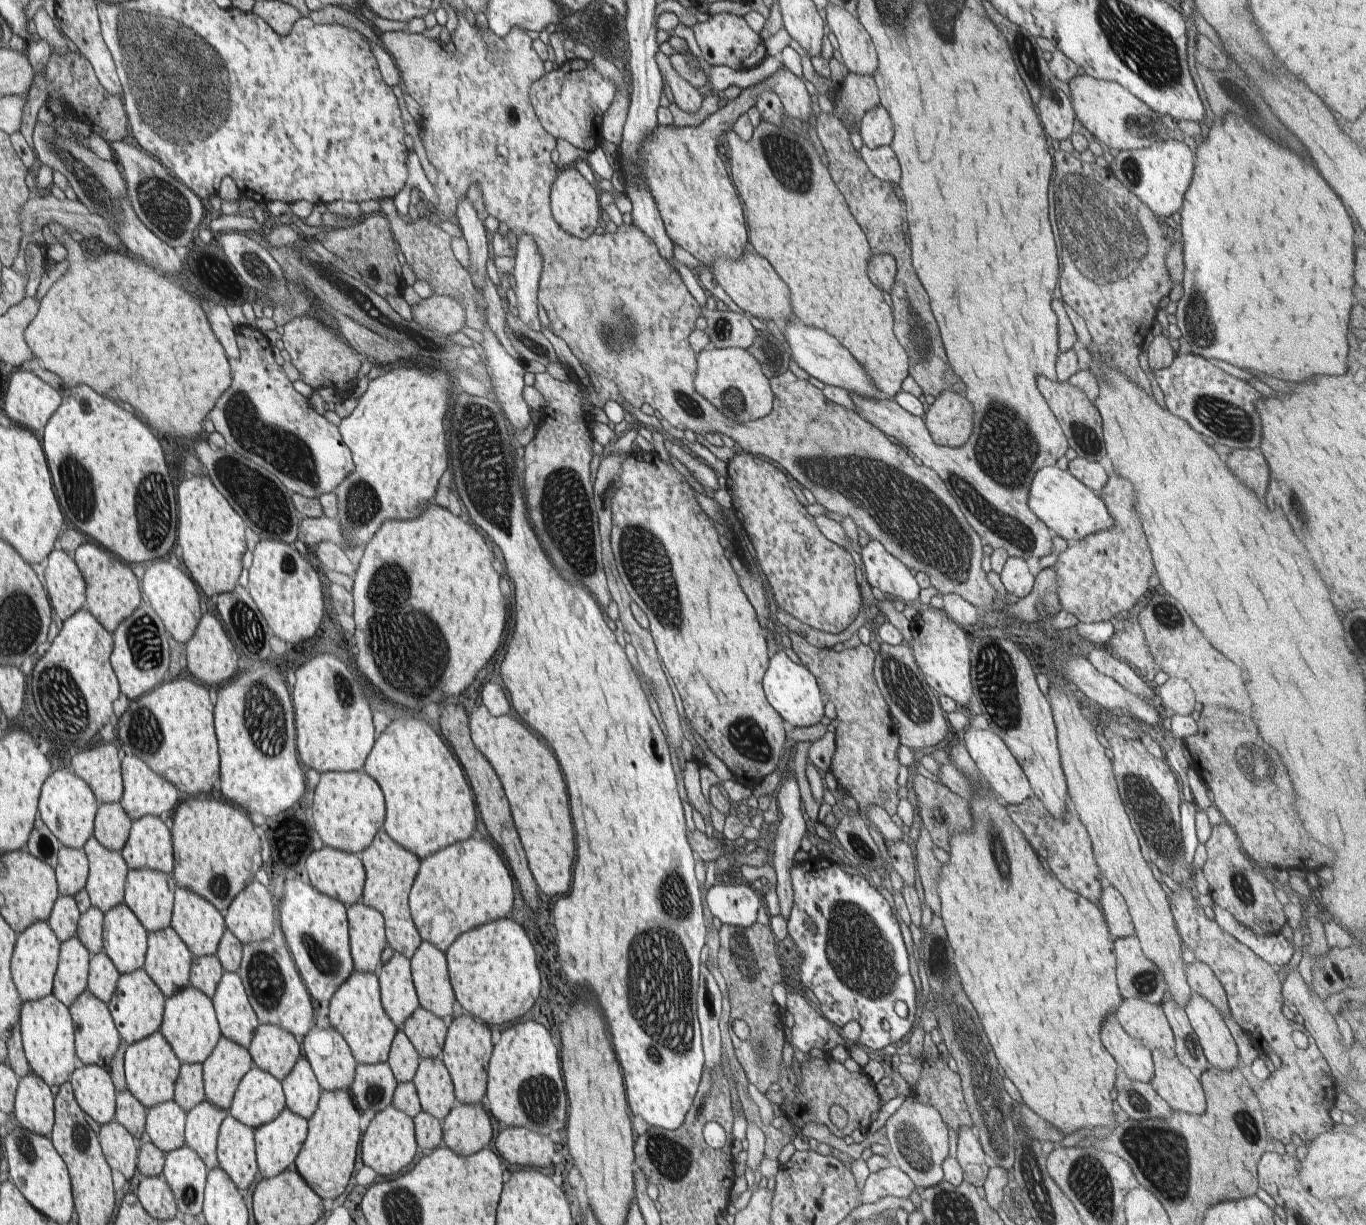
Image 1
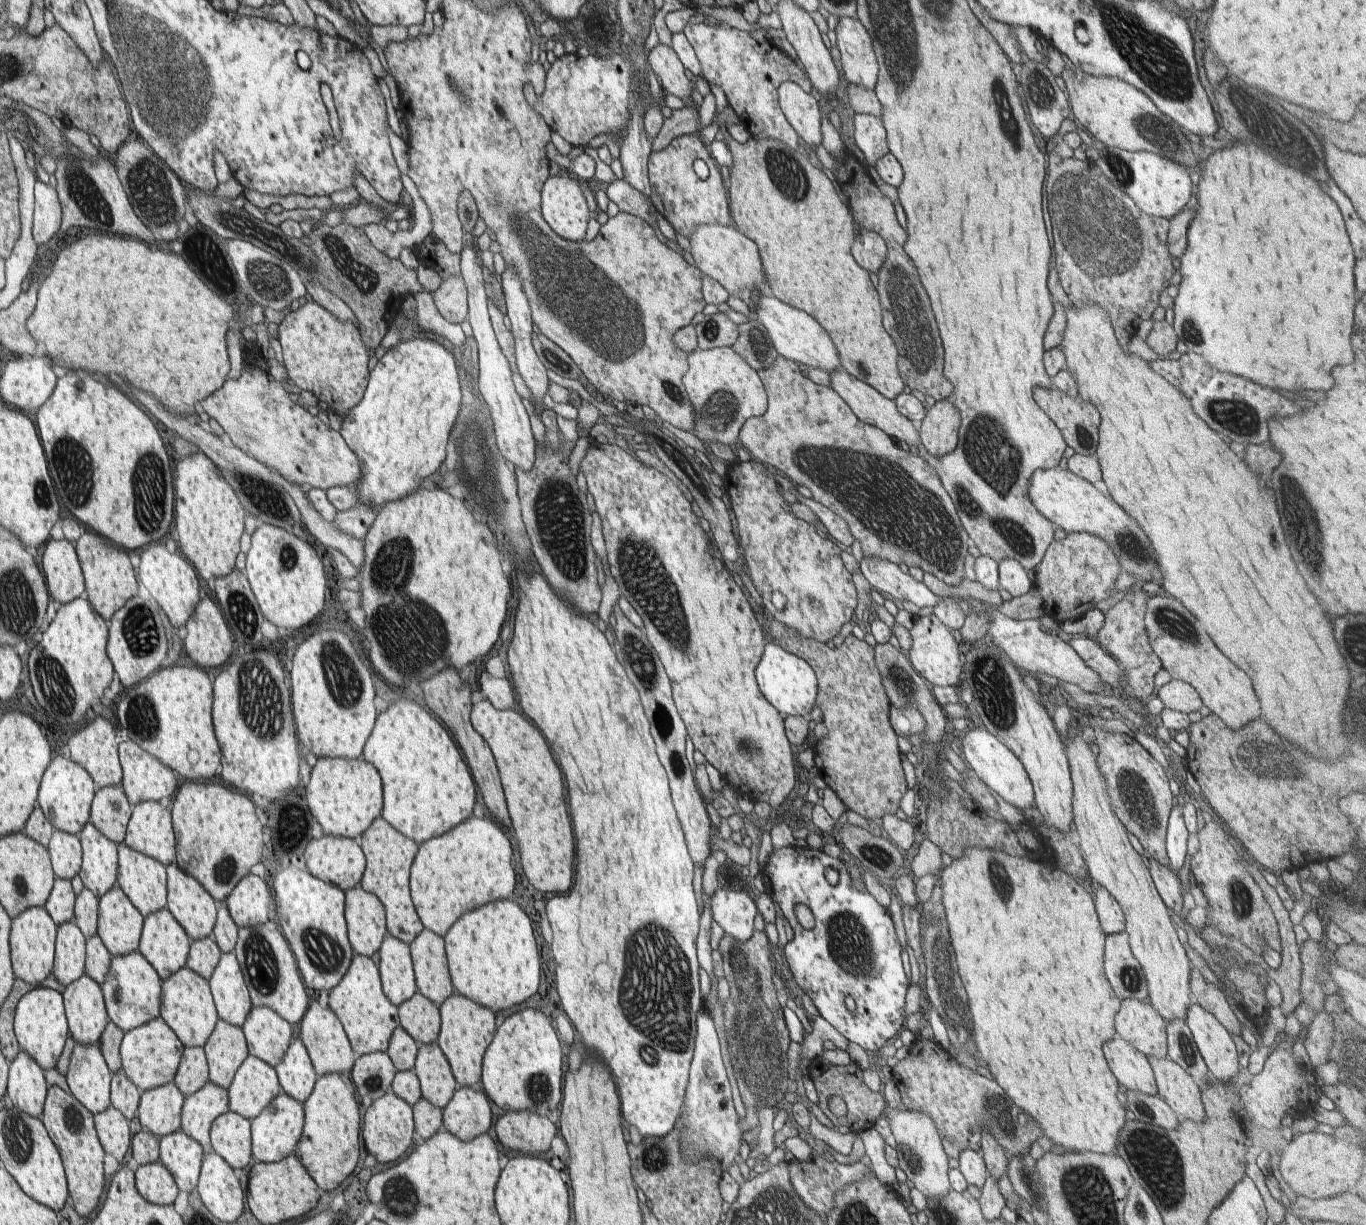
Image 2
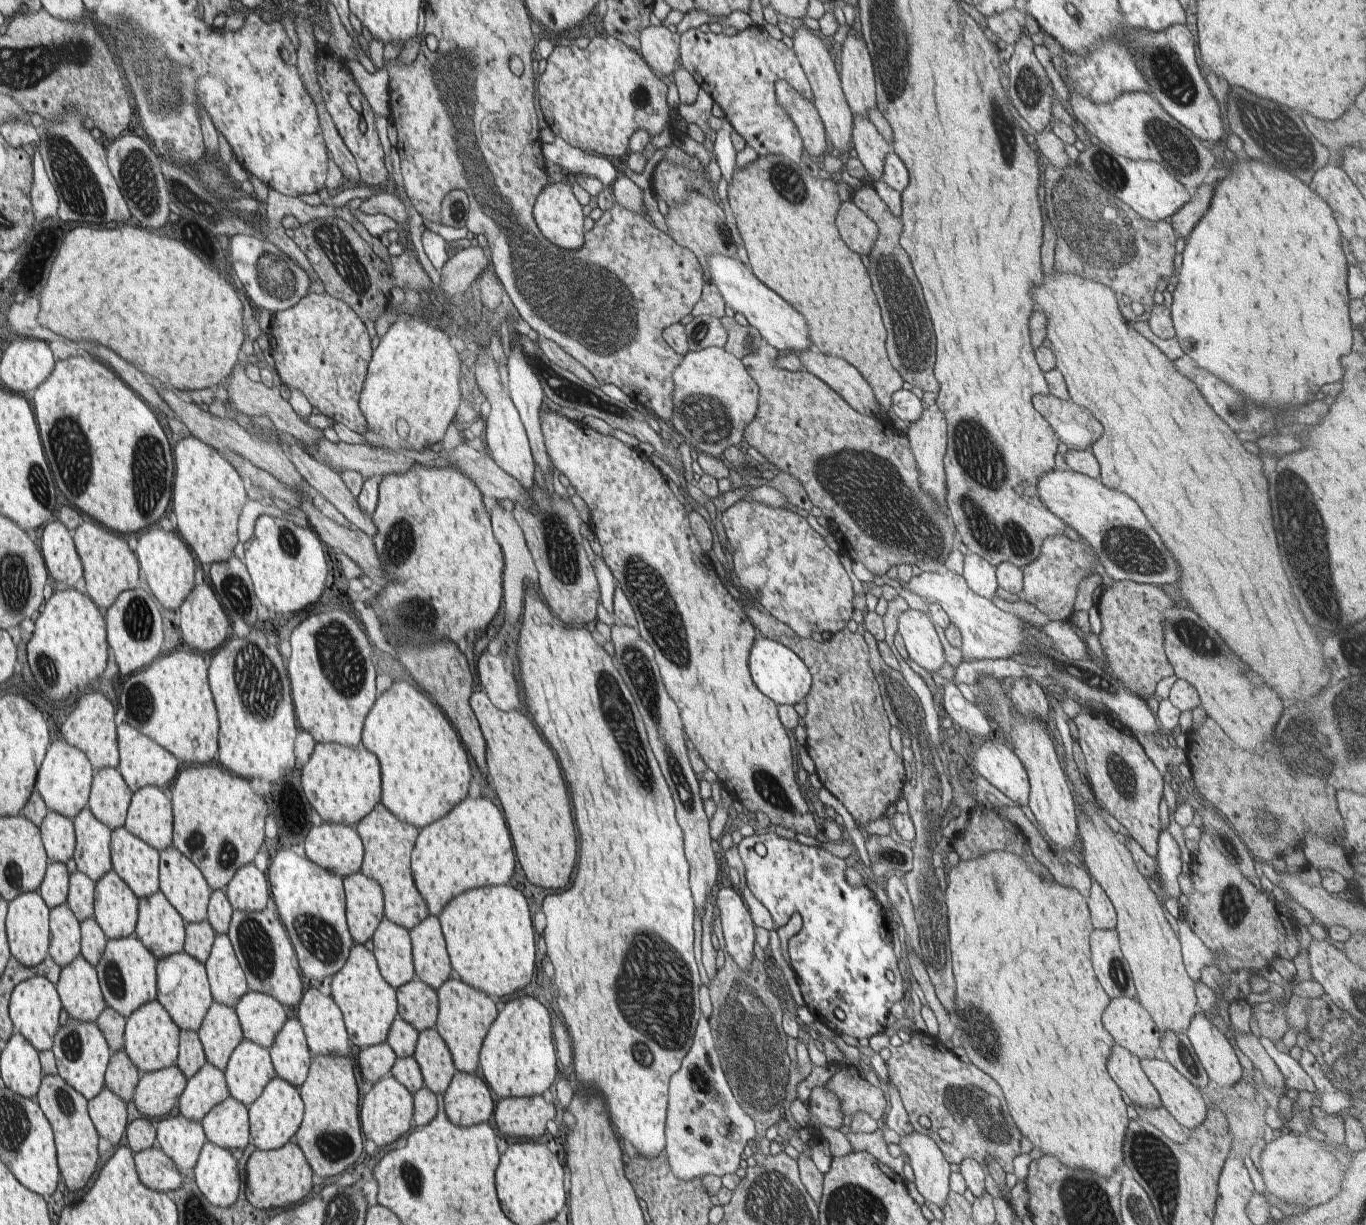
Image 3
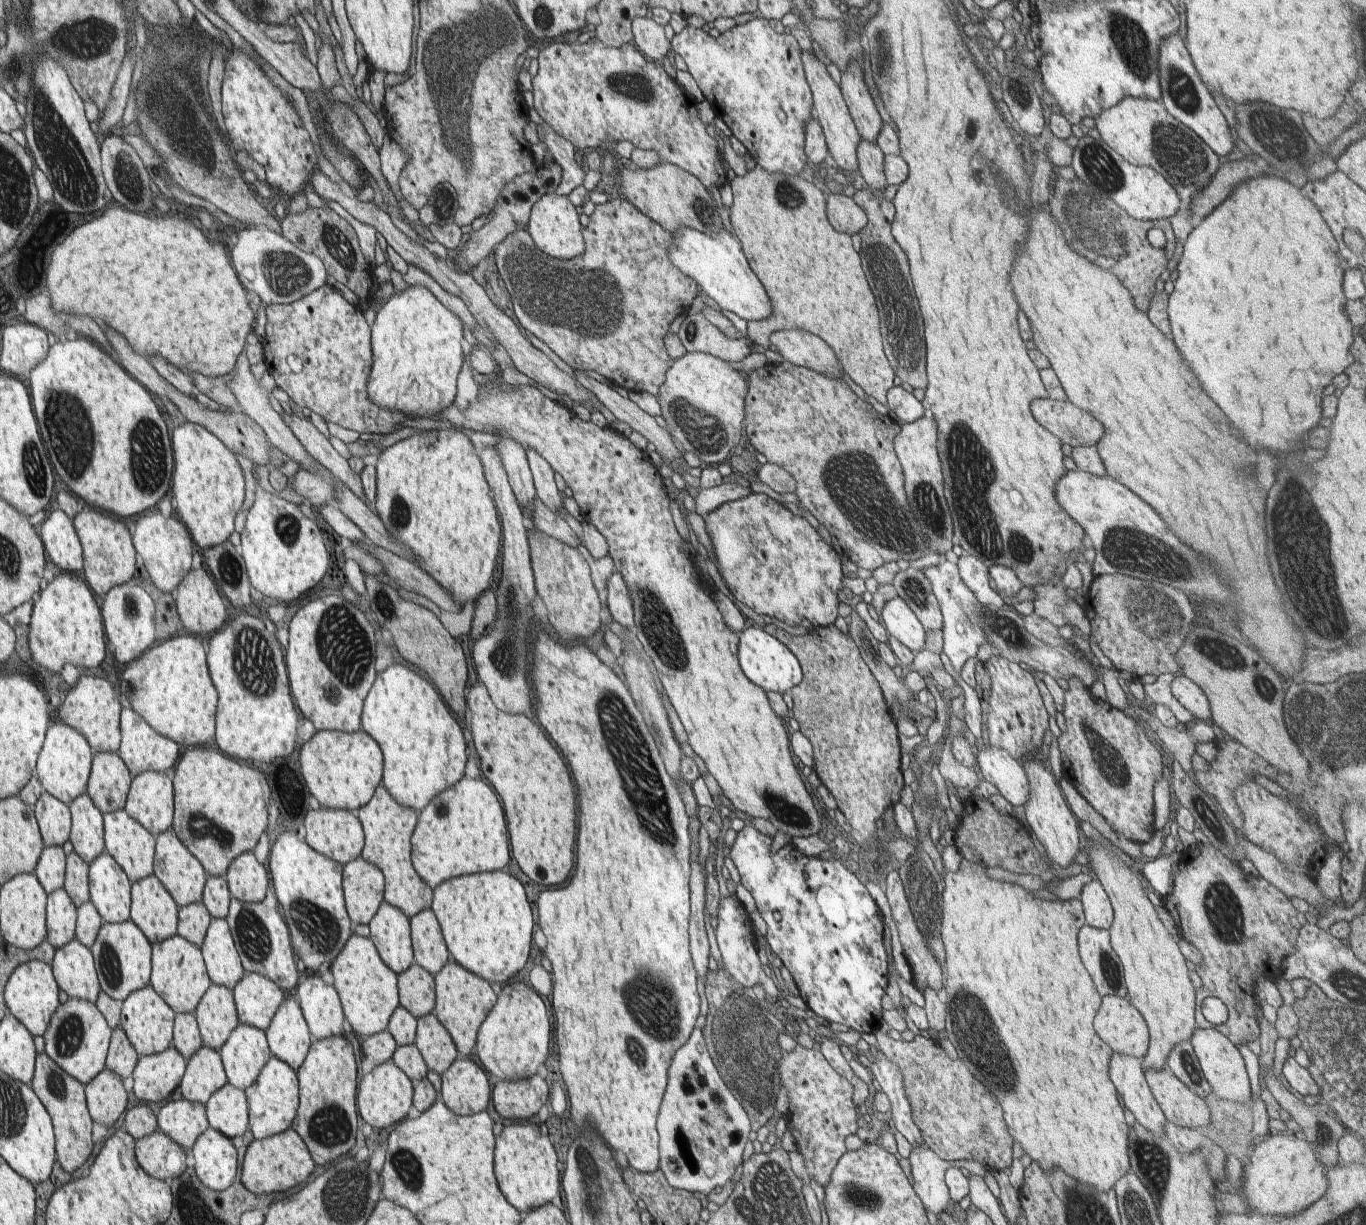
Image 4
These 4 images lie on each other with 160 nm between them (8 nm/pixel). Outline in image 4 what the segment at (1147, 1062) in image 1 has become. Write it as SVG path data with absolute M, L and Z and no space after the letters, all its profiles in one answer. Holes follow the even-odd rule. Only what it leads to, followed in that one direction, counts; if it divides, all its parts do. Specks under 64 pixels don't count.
M1113 1053L1109 1077L1123 1106L1134 1114L1136 1122L1151 1133L1164 1135L1167 1118L1148 1086L1141 1061L1132 1055Z

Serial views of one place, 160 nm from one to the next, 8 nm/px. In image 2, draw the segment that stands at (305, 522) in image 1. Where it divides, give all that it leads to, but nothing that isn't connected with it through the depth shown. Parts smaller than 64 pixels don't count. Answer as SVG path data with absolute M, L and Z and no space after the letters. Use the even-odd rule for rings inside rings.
M356 504L354 508L347 511L338 511L333 523L340 532L363 541L370 528L370 524L372 524L376 516L375 510L371 507Z

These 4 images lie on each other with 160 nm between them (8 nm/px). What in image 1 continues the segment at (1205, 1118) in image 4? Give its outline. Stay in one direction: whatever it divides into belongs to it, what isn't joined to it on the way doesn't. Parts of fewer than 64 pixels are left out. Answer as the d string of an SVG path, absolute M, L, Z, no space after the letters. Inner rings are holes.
M1151 1051L1155 1073L1151 1085L1174 1111L1202 1114L1206 1110L1206 1097L1201 1084L1192 1071L1176 1056L1167 1057L1162 1051Z

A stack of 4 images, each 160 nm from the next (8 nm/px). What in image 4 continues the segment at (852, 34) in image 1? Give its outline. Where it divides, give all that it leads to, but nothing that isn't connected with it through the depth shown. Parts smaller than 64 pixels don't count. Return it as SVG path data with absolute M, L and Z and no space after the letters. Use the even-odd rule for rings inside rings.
M856 61L847 64L839 87L861 138L876 143L883 121L864 83L863 69Z

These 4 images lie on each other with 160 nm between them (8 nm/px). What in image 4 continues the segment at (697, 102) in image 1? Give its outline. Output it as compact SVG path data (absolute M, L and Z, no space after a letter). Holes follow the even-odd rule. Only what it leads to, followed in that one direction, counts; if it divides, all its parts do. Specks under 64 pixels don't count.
M638 17L631 24L633 43L647 59L662 62L672 50L671 42L664 33L664 27L647 17Z

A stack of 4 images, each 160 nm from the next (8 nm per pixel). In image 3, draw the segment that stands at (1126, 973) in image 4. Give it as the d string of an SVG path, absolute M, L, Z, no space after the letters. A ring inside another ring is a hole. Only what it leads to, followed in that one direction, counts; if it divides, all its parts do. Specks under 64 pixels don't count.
M1083 802L1077 807L1077 823L1080 838L1082 838L1082 855L1080 858L1090 873L1092 880L1099 882L1099 885L1106 891L1117 912L1117 927L1119 943L1124 958L1129 962L1133 974L1134 986L1137 992L1136 999L1150 1013L1154 1019L1161 1036L1167 1030L1174 1032L1186 1032L1192 1022L1194 1014L1200 1009L1196 1003L1194 993L1195 981L1190 978L1183 961L1183 952L1179 937L1176 936L1172 926L1166 919L1164 908L1156 894L1150 889L1146 877L1138 870L1131 852L1124 844L1121 836L1109 825L1100 810L1096 806Z

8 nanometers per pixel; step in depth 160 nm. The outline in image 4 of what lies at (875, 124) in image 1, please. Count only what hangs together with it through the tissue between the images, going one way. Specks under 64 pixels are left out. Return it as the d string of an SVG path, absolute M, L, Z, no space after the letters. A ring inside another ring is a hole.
M861 139L857 146L857 161L860 176L866 184L877 192L887 187L887 178L884 172L885 154L877 143Z

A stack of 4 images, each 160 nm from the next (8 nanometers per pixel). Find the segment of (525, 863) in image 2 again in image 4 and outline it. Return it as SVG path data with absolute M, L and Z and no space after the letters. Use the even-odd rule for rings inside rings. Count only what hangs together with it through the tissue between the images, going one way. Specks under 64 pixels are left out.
M473 686L468 692L467 705L470 708L472 738L480 759L482 777L494 786L501 795L509 822L510 842L514 858L520 870L536 884L560 886L566 882L574 868L574 842L576 842L576 791L572 777L560 758L558 750L552 746L544 729L536 721L532 722L524 714L510 714L502 711L491 698L487 686Z

